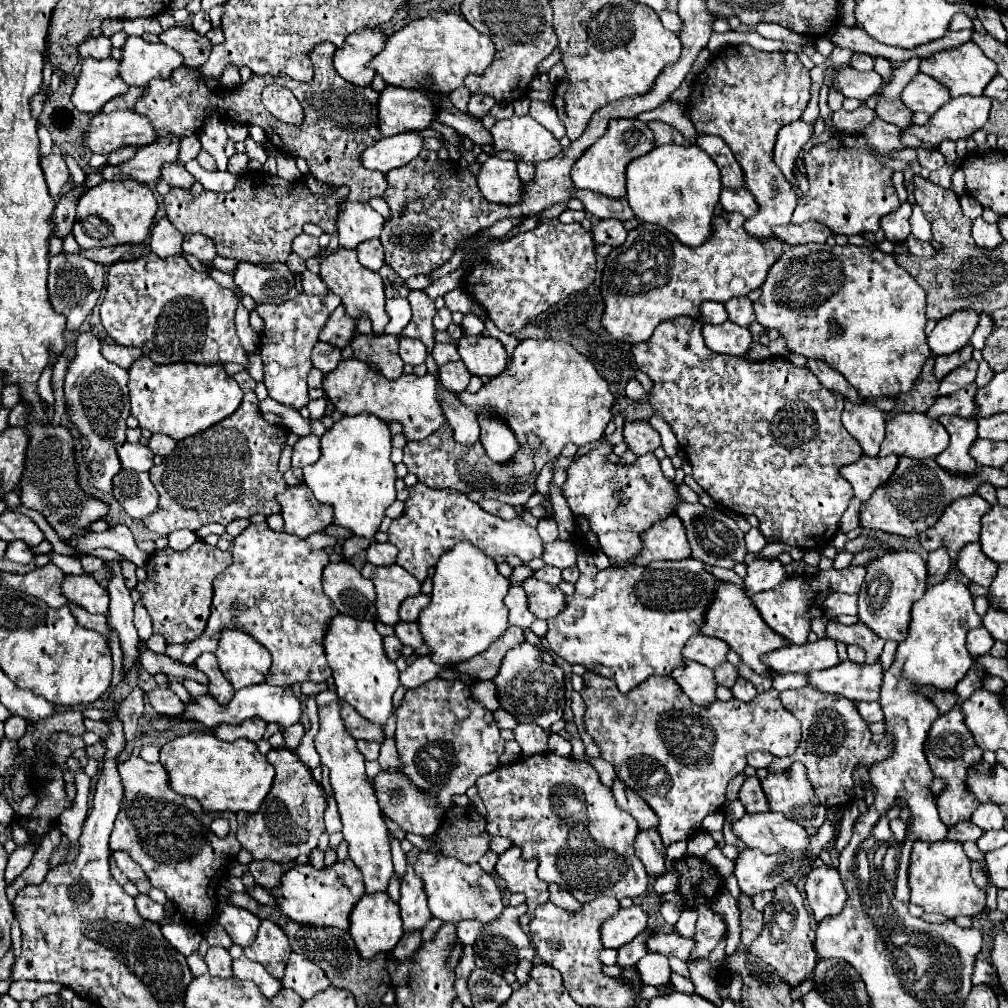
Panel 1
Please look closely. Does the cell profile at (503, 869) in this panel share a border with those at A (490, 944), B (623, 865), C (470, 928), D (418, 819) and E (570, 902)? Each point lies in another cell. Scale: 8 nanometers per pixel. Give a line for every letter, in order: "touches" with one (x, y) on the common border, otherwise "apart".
A: touches (522, 915)
B: touches (531, 858)
C: apart
D: apart
E: touches (548, 891)

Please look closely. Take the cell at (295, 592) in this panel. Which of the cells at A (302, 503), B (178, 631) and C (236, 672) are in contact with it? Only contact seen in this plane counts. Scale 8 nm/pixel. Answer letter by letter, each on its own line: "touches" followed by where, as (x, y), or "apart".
A: touches (301, 536)
B: touches (210, 605)
C: touches (254, 640)

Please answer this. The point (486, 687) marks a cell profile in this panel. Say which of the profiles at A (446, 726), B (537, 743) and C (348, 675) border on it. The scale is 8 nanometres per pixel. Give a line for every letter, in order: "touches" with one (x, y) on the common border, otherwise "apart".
A: touches (478, 701)
B: apart
C: apart

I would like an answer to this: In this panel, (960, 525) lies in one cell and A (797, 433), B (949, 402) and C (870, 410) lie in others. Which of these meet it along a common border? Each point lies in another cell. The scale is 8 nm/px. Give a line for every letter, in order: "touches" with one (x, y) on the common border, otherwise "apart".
A: apart
B: apart
C: apart

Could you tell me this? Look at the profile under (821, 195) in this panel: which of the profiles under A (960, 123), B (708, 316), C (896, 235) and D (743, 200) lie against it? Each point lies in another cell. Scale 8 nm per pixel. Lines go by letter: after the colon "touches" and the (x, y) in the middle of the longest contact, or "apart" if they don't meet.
A: touches (902, 140)
B: apart
C: touches (887, 214)
D: apart

